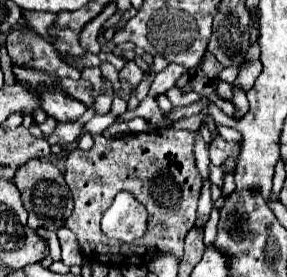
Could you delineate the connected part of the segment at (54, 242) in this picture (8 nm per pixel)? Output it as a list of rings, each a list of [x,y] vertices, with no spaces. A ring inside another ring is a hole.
[[[41,227],[41,232],[37,232],[40,236],[43,236],[49,244],[49,253],[53,261],[61,259],[61,247],[58,237],[54,231],[46,230]]]

